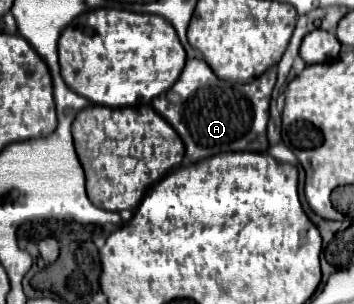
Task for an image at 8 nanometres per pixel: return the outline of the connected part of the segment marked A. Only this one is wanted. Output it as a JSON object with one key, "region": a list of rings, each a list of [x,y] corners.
{"region":[[[188,59],[186,67],[182,69],[182,75],[178,77],[178,83],[174,83],[174,87],[166,91],[166,95],[158,95],[152,107],[182,137],[186,145],[186,163],[196,163],[198,159],[206,159],[222,151],[268,151],[266,123],[268,123],[268,105],[274,83],[276,83],[276,71],[264,71],[258,79],[246,85],[228,83],[218,79],[204,59]]]}

